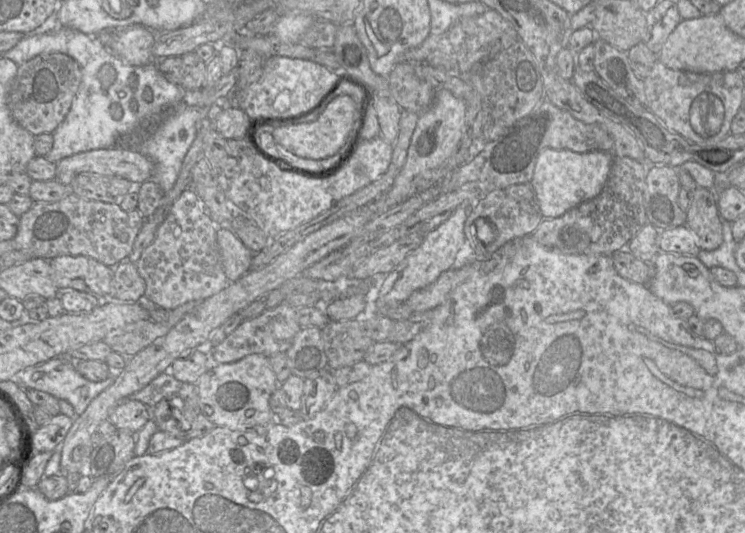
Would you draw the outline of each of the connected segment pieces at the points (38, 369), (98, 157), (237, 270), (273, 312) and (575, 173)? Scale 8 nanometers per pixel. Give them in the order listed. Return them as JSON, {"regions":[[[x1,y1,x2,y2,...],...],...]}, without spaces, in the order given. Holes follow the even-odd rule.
{"regions":[[[57,356,46,362,24,368,12,377,12,381,24,389,39,390,53,395,58,400,66,400,72,405,76,415,81,415,94,398,113,384,117,376,118,373,115,373,103,381,93,382,83,377,76,370,75,361,71,357],[80,386,88,388,88,395,86,397,82,397,79,394,78,388]],[[127,146,90,150,65,157,56,163,56,178,71,185,80,173,96,173,125,178,139,186,152,178,154,164,142,153]],[[219,227,217,243,224,272,230,282,251,270,253,252,230,229]],[[281,303,255,318,244,320,224,341,213,347,214,361,220,364,232,363,251,354,270,357,279,352,285,353,301,329,296,312,295,307]],[[554,149,541,151,530,184,543,219,560,217,581,203,598,196,608,178,612,157,612,153,601,151,588,153]]]}

